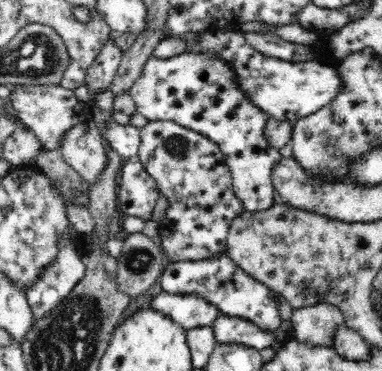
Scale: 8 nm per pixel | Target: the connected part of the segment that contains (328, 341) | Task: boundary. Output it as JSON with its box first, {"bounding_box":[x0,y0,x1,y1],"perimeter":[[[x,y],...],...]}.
{"bounding_box":[291,302,344,348],"perimeter":[[[327,302],[292,311],[291,323],[295,340],[312,347],[331,348],[336,326],[344,322],[343,312],[337,306]]]}

